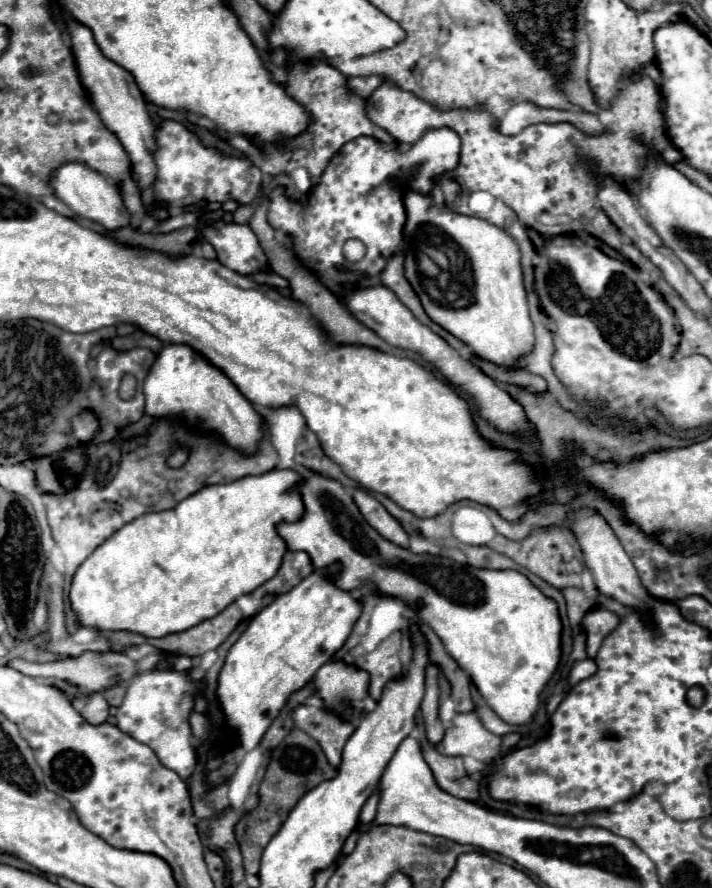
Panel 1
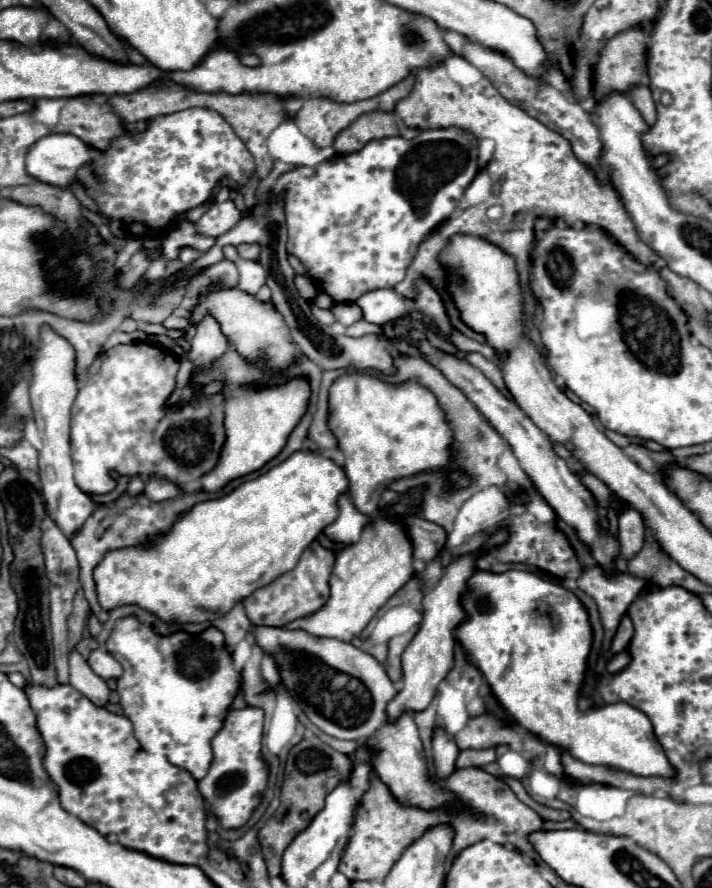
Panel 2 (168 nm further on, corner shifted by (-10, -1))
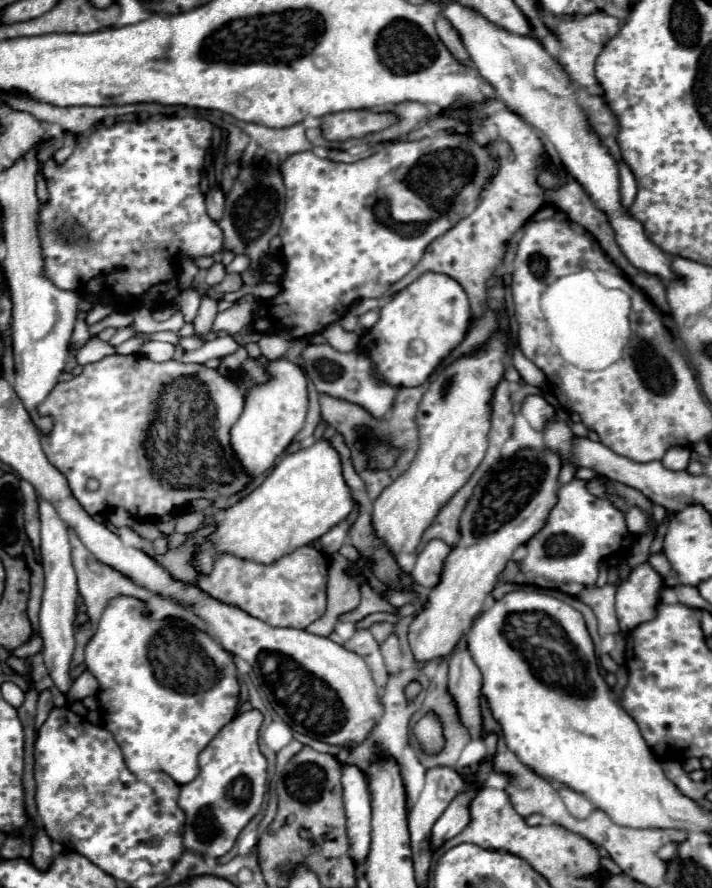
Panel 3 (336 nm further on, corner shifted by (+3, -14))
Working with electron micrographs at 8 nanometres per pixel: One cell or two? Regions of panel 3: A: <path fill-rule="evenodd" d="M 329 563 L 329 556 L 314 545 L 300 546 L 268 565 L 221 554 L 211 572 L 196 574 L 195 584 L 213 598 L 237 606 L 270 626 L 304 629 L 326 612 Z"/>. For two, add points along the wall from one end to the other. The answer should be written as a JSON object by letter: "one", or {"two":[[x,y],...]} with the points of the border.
{"A":"one"}

